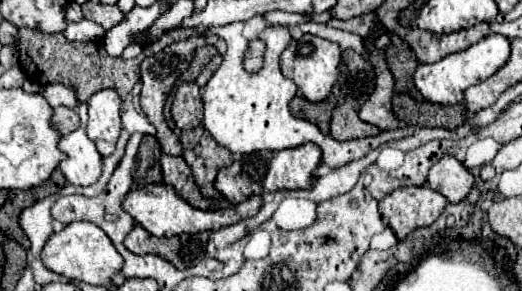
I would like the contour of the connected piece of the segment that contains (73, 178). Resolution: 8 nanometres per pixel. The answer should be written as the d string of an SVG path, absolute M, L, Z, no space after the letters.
M85 102L79 106L79 118L79 128L59 140L59 150L67 154L67 158L59 162L59 170L69 184L89 186L101 174L101 156L87 138L88 105Z

